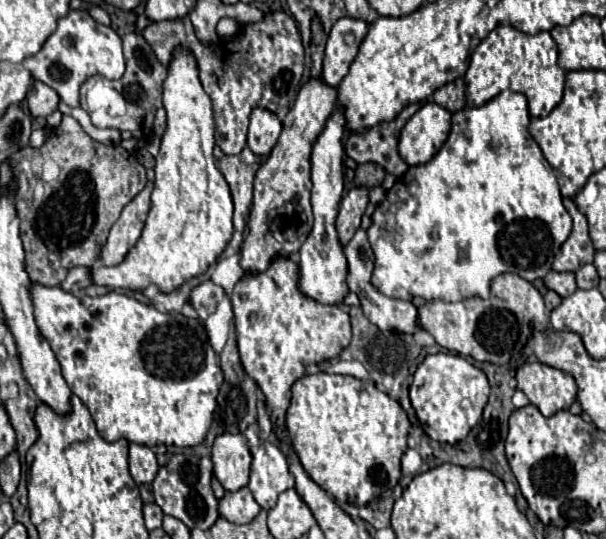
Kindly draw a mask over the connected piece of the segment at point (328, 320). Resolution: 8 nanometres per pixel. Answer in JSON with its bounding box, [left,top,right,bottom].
[232,257,350,425]

